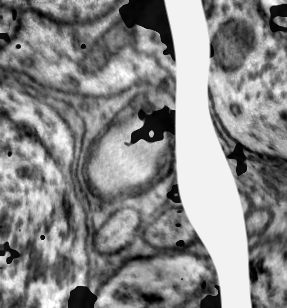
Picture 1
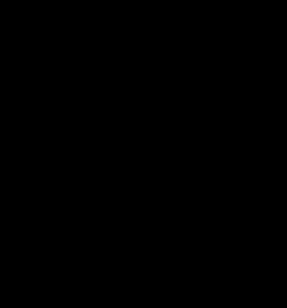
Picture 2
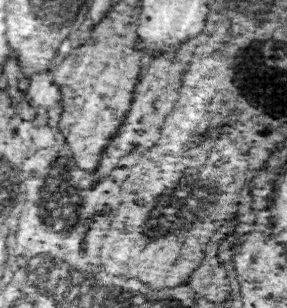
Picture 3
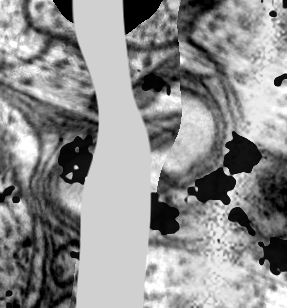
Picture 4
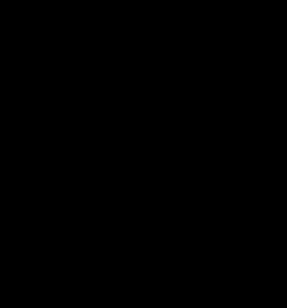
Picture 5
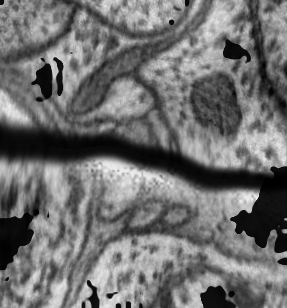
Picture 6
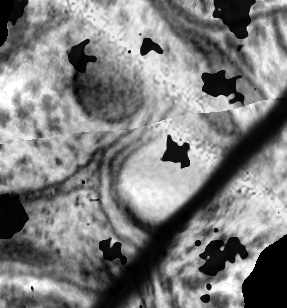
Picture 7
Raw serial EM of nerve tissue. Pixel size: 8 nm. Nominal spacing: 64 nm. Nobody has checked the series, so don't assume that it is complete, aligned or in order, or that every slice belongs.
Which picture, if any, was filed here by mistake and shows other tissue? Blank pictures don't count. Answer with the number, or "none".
3

